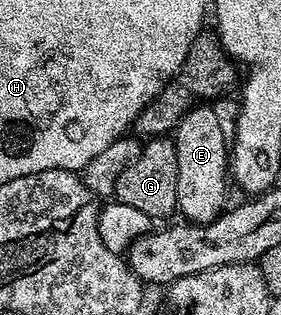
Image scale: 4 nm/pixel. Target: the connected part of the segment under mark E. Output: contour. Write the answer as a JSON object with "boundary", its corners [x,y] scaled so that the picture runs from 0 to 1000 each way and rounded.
{"boundary":[[[690,337],[641,378],[619,410],[626,486],[633,489],[633,629],[626,654],[644,686],[669,705],[772,698],[801,670],[811,635],[811,584],[797,568],[819,559],[819,444],[790,425],[783,378],[754,337]]]}

